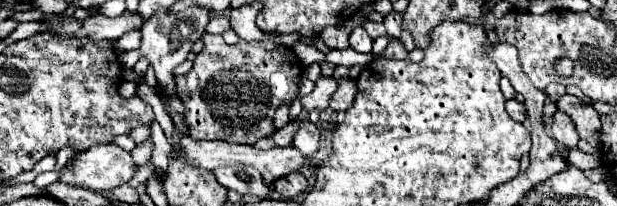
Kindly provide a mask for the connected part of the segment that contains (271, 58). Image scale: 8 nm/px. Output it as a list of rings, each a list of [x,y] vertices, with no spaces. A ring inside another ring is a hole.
[[[203,33],[203,51],[197,55],[193,69],[187,75],[175,79],[177,95],[185,103],[185,121],[191,129],[191,139],[219,139],[227,143],[241,143],[241,145],[255,145],[259,139],[273,135],[277,129],[273,125],[275,109],[297,97],[299,81],[303,75],[303,65],[297,61],[295,53],[287,47],[279,47],[271,41],[261,43],[247,43],[239,41],[237,45],[227,45],[221,35]]]

